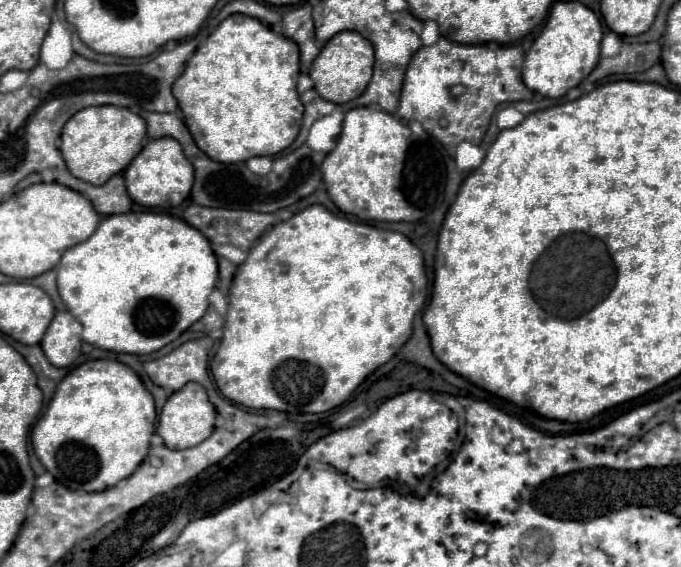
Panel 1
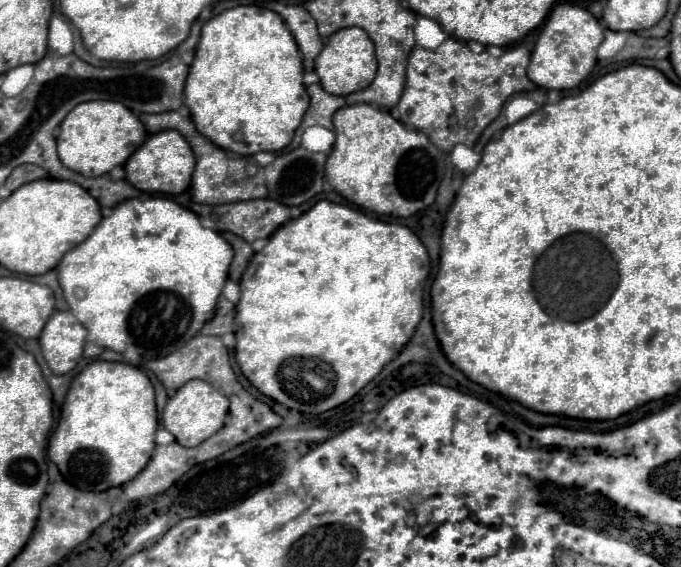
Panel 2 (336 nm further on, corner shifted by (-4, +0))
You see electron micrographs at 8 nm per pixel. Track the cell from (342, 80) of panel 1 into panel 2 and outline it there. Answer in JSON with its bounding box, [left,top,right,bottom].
[314,28,376,96]

